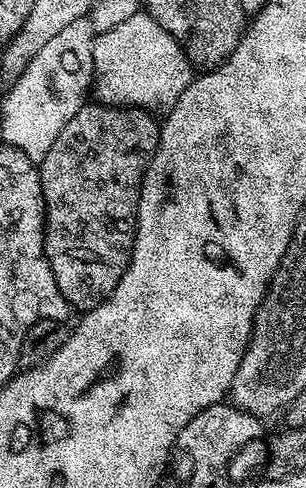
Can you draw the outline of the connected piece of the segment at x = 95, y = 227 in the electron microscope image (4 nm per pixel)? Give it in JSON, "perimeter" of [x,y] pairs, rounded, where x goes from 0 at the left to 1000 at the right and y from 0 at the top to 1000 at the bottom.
{"perimeter":[[[284,211],[248,227],[219,250],[209,252],[209,268],[183,277],[183,293],[157,301],[157,318],[144,318],[124,338],[124,357],[137,377],[137,398],[150,418],[150,529],[170,547],[170,564],[183,572],[183,588],[209,605],[209,613],[229,623],[232,635],[278,637],[310,633],[392,580],[405,555],[425,537],[431,506],[438,504],[438,473],[451,465],[451,402],[464,389],[464,357],[477,352],[484,324],[510,309],[516,299],[516,268],[523,248],[493,225],[458,223],[444,215],[350,215],[343,211]]]}

